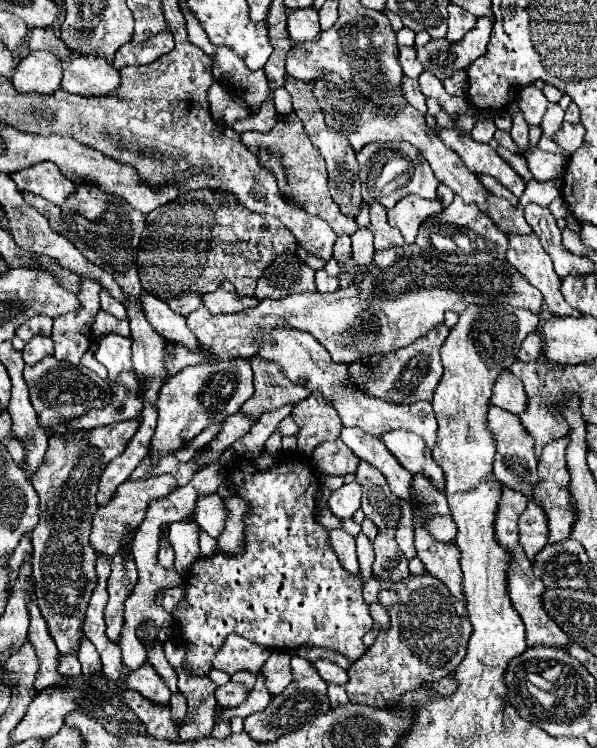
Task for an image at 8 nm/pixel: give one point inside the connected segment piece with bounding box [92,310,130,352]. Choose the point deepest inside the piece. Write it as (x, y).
(103, 323)

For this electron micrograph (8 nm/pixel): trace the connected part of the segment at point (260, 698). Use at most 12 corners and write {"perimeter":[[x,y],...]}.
{"perimeter":[[262,676],[248,700],[236,708],[221,710],[221,720],[245,719],[264,710],[270,700]]}

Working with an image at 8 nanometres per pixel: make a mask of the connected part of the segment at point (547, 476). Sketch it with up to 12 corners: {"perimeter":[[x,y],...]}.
{"perimeter":[[566,436],[544,446],[534,500],[548,516],[550,544],[576,522]]}

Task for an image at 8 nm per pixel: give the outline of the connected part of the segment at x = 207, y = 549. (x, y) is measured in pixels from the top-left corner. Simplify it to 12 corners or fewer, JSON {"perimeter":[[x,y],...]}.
{"perimeter":[[200,528],[200,552],[218,550],[216,538]]}

